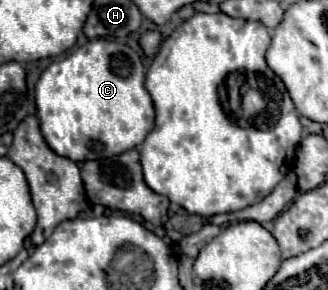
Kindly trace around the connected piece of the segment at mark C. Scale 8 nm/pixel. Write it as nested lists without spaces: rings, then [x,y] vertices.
[[[102,38],[88,40],[84,46],[54,60],[40,76],[36,84],[36,108],[40,118],[42,136],[48,146],[58,154],[74,162],[112,158],[144,142],[154,128],[154,104],[144,88],[144,64],[130,46],[106,42]]]

